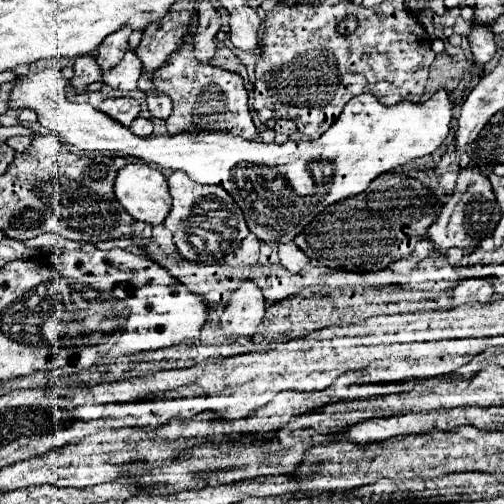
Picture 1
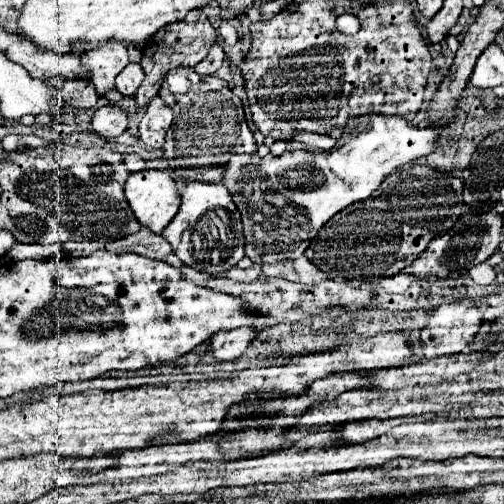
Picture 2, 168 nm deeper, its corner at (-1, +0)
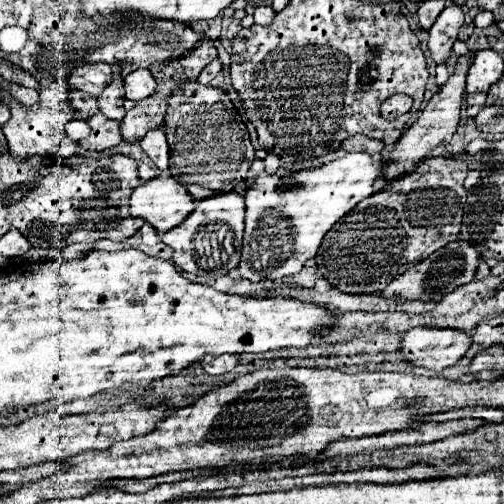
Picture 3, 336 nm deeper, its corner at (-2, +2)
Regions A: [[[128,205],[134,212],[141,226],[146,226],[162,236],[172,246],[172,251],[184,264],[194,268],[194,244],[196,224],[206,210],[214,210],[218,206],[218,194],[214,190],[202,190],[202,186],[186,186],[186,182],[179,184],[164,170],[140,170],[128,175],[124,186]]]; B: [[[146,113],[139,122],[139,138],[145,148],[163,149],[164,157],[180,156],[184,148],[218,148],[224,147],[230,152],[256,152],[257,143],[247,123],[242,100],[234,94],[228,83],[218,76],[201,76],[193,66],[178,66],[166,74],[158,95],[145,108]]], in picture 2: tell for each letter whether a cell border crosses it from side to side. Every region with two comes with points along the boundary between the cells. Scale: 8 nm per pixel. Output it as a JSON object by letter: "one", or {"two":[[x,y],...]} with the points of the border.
{"A":{"two":[[180,184],[178,189],[180,203],[177,211],[161,233]]},"B":{"two":[[157,96],[172,111],[172,120],[164,136],[163,148]]}}

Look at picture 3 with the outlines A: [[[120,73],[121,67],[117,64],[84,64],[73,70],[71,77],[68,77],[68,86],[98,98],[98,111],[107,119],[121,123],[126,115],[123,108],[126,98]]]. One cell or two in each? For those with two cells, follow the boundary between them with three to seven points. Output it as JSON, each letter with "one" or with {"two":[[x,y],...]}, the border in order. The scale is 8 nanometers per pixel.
{"A":{"two":[[111,65],[111,82],[102,90],[98,97]]}}

